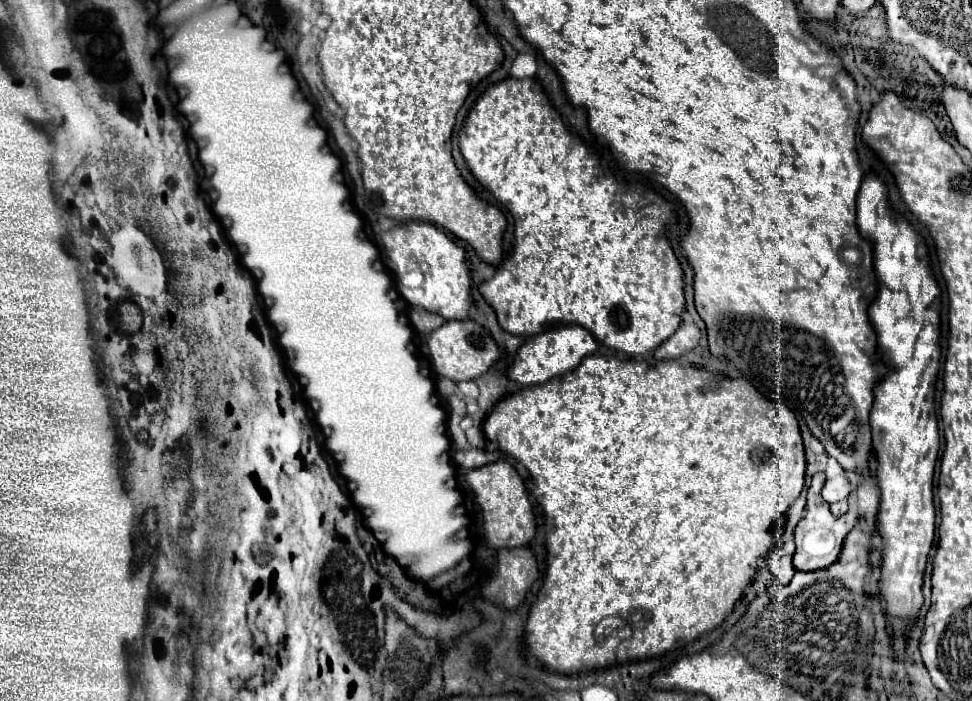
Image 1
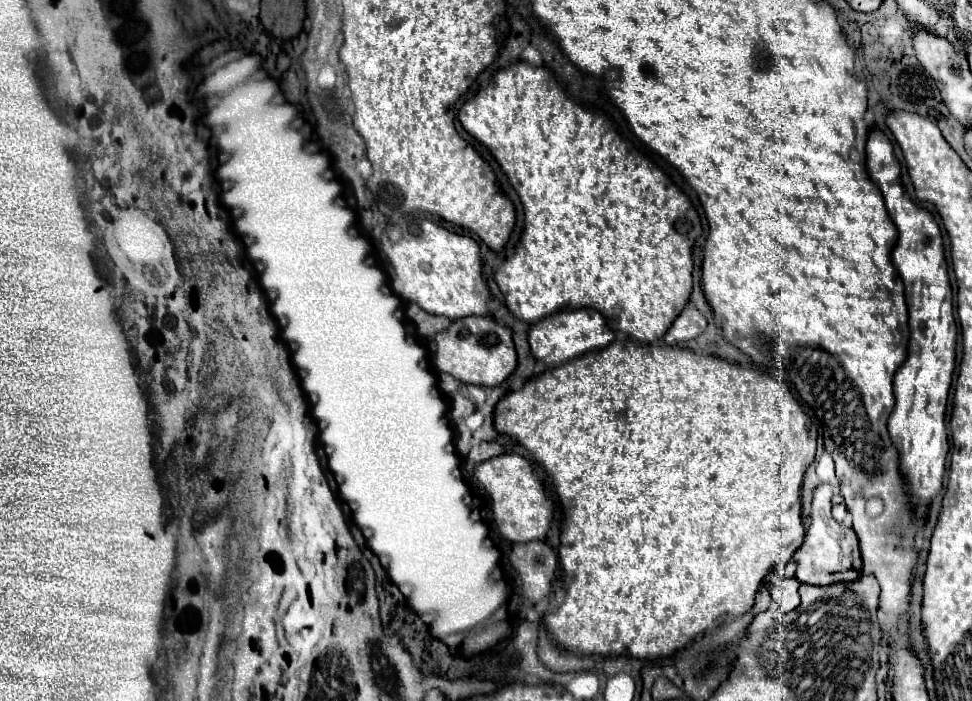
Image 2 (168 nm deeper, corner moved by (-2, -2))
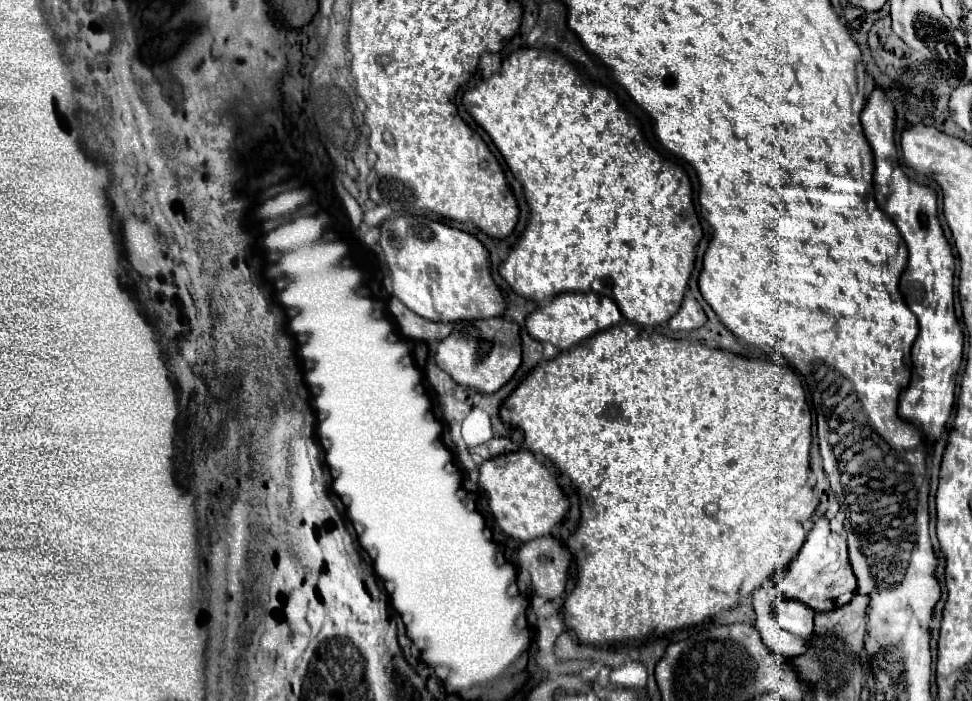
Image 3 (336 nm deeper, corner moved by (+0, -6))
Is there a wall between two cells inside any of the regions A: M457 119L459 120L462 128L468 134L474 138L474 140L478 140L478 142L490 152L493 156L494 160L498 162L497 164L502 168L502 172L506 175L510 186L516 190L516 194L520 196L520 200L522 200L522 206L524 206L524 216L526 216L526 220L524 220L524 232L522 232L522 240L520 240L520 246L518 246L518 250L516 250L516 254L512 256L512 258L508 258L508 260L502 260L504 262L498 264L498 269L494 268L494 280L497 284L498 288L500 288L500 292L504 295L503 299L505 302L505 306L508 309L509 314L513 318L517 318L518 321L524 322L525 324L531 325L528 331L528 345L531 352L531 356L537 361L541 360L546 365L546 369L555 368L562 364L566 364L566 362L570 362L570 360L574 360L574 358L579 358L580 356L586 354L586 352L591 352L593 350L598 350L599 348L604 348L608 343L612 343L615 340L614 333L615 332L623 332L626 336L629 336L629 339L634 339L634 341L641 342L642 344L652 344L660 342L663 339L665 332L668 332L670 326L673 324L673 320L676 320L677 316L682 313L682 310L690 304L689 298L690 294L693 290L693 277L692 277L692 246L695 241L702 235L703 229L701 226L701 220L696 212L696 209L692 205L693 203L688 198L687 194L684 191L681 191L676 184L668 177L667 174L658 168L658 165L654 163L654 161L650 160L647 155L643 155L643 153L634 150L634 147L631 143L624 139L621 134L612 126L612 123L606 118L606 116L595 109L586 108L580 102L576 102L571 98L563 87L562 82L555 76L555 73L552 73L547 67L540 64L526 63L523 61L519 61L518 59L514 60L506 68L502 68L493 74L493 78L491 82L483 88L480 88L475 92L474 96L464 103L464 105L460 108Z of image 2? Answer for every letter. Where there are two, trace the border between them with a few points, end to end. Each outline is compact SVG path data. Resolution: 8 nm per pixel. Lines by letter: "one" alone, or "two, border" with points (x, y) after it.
A: two, border (531, 325), (544, 316), (564, 309), (592, 308), (603, 316), (605, 324), (613, 333)

